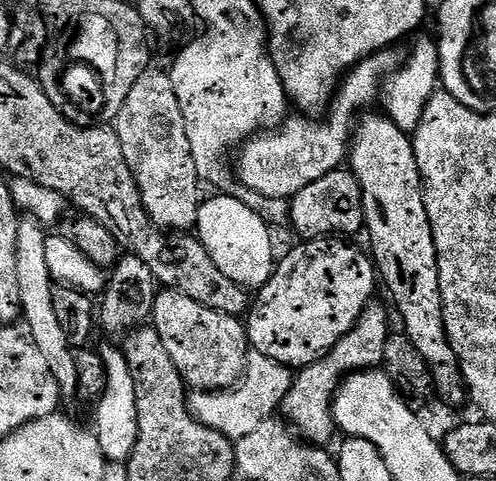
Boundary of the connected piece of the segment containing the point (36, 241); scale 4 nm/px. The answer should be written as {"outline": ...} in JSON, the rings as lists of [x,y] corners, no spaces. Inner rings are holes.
{"outline":[[[27,217],[20,220],[17,231],[17,281],[20,284],[22,318],[33,333],[34,342],[42,352],[42,357],[49,363],[53,378],[62,396],[69,399],[75,397],[79,391],[77,379],[77,363],[75,354],[69,348],[65,339],[65,330],[58,322],[54,312],[52,287],[55,284],[49,275],[49,263],[46,262],[45,243],[47,233],[44,226],[34,218]]]}

